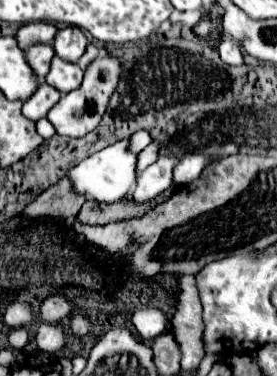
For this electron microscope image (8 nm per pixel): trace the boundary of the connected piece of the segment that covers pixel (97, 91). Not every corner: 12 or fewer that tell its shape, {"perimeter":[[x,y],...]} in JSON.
{"perimeter":[[100,53],[82,85],[48,119],[58,135],[84,137],[106,113],[122,61]]}

